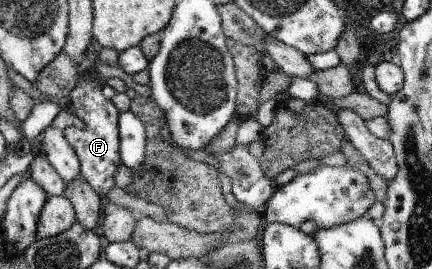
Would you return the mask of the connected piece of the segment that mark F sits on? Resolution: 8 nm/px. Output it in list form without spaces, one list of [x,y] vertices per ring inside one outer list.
[[[91,53],[81,59],[78,64],[80,68],[79,82],[72,94],[69,95],[71,98],[69,104],[71,108],[75,109],[74,115],[85,122],[85,128],[77,128],[72,125],[63,129],[63,134],[80,160],[81,176],[91,184],[97,194],[104,197],[113,186],[118,185],[115,182],[115,174],[117,174],[117,168],[122,164],[119,154],[120,132],[118,127],[118,118],[121,112],[113,104],[113,101],[104,95],[103,90],[107,79],[101,78],[99,74],[96,77],[88,76],[91,72],[95,72],[97,60]]]

